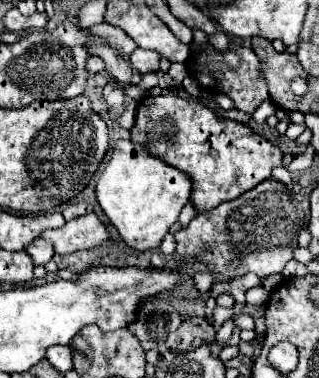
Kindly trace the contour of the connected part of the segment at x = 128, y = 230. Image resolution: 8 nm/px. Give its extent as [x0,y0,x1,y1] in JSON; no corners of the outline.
[95,139,191,251]

